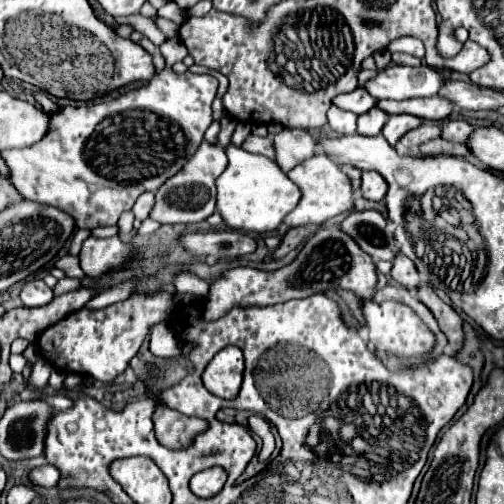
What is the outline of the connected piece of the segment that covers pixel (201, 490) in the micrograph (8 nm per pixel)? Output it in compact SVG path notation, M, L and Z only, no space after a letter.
M210 467L206 471L196 473L190 479L190 489L198 495L198 497L212 497L218 491L222 491L226 483L226 471L222 467Z

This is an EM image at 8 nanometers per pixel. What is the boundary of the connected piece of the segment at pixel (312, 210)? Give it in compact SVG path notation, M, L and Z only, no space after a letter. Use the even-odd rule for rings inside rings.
M314 155L306 161L302 161L298 167L294 167L288 177L300 187L302 191L302 199L296 205L294 211L290 211L284 219L284 223L288 227L298 227L298 225L320 225L326 219L332 219L344 211L348 211L352 207L352 187L350 187L350 179L340 171L340 167L330 161L326 155Z

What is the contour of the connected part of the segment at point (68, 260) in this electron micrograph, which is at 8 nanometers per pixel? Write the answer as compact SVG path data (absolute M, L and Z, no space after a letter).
M64 255L56 261L56 267L62 269L66 273L66 277L72 277L72 279L84 279L84 271L80 269L79 257L74 255Z

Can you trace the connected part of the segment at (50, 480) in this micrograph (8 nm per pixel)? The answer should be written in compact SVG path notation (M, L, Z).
M44 465L36 471L36 479L30 479L30 483L38 487L54 487L58 483L58 471L52 465Z

